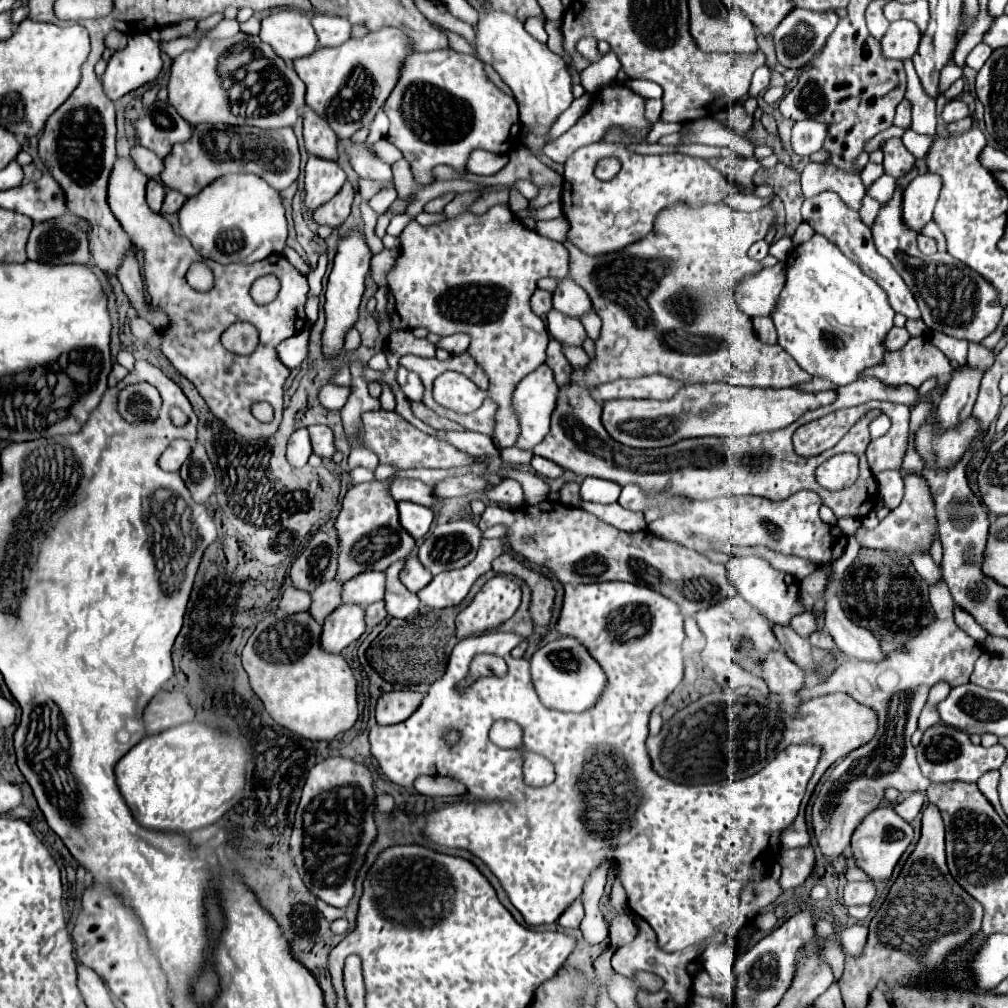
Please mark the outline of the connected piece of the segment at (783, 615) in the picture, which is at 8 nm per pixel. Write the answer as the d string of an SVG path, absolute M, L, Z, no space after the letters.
M730 557L726 569L728 569L728 579L736 587L738 595L742 595L752 607L756 607L760 613L764 613L770 623L788 625L794 615L806 611L798 603L798 591L800 591L798 579L784 571L774 569L766 559L762 559L762 557Z

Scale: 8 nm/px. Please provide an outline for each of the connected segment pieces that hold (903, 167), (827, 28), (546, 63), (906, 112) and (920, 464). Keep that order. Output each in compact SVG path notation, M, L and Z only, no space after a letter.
M890 139L884 145L884 171L894 179L904 177L914 167L914 155L904 147L902 139Z
M808 9L790 11L772 35L780 65L784 65L786 69L802 69L804 65L808 65L814 59L814 55L822 51L828 35L836 29L836 25L838 25L838 15L832 11L824 11L824 13L812 13Z
M490 11L476 25L476 53L480 61L490 63L502 81L512 87L520 107L520 121L522 125L530 127L524 145L532 153L540 151L544 147L544 137L556 117L560 117L560 113L564 113L574 101L572 79L564 59L526 33L522 21L502 11Z
M906 99L900 101L900 105L896 107L896 117L894 117L894 125L908 129L910 127L910 103Z
M914 433L908 435L908 451L906 451L906 457L902 461L902 469L924 469L924 461L920 459L920 455L914 451Z

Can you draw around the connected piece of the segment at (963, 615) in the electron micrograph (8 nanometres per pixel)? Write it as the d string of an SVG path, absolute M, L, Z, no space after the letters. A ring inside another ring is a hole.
M954 607L954 619L956 619L958 627L962 627L972 639L980 641L980 645L982 645L982 643L986 641L986 637L990 635L986 629L982 629L982 627L976 623L976 619L974 619L970 613L966 613L966 611L960 609L960 607Z

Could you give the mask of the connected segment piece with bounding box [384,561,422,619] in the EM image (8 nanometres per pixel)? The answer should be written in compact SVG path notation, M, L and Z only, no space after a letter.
M398 561L386 569L388 581L386 581L386 595L384 595L388 615L398 617L398 619L408 617L422 607L418 595L410 593L398 579L398 571L402 569L402 565L404 565L404 561Z

